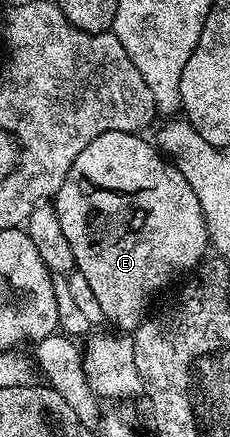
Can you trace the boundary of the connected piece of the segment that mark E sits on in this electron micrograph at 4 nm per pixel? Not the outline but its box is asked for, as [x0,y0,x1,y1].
[54,130,210,332]

